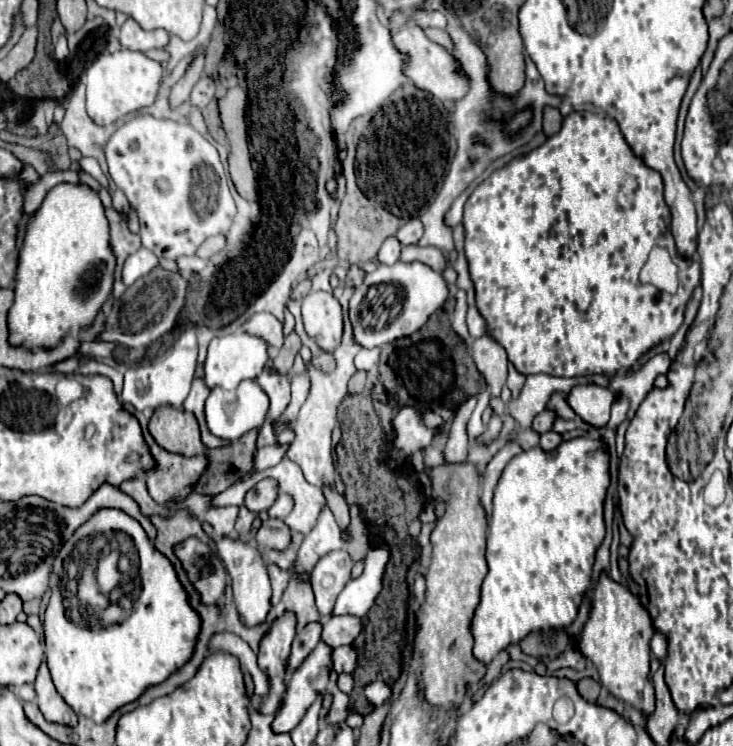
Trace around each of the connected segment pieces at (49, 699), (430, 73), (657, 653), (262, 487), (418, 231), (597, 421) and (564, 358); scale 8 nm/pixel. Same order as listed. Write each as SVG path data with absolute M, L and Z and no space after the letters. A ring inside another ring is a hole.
M43 660L37 680L35 680L35 690L37 690L37 702L39 708L43 712L43 716L49 722L57 722L57 724L65 724L65 726L75 726L77 724L77 714L73 712L73 708L59 696L49 668L47 668L47 660Z
M393 12L389 16L389 30L395 48L405 56L403 74L419 88L433 94L439 100L459 100L467 92L467 80L457 74L453 56L439 44L431 42L425 32L403 12Z
M655 631L651 639L651 652L660 661L663 661L666 658L668 652L668 644L666 637L661 634L661 632Z
M265 478L265 480L257 482L257 484L247 492L247 496L245 496L245 506L247 506L251 512L259 514L259 512L263 512L263 510L269 510L271 504L275 502L275 498L277 498L277 484L275 484L275 480Z
M411 218L405 226L399 228L397 232L397 240L403 244L403 246L409 246L409 244L417 244L423 236L423 224L419 218Z
M577 384L567 394L567 404L573 412L593 428L605 428L611 414L615 392L597 384Z
M571 112L569 116L563 118L563 126L557 134L549 136L539 148L531 150L529 154L517 156L503 168L495 170L485 182L481 182L473 190L473 194L469 196L465 204L465 214L463 214L465 256L469 262L469 274L475 286L477 310L487 322L487 334L505 348L509 362L515 366L517 372L525 376L543 372L543 374L561 376L561 378L577 378L577 376L593 376L593 374L615 374L615 372L631 368L643 354L647 354L651 348L655 348L663 340L669 340L679 330L685 318L685 308L699 280L697 278L699 262L693 258L679 256L669 224L671 224L671 210L663 198L663 178L657 170L645 166L643 160L635 158L631 148L627 148L627 142L619 130L619 124L609 116L599 116L591 112ZM653 246L669 248L673 258L681 262L681 268L683 268L681 284L685 286L685 292L679 292L677 296L669 296L665 292L647 292L647 286L641 286L639 270L647 262L649 250Z

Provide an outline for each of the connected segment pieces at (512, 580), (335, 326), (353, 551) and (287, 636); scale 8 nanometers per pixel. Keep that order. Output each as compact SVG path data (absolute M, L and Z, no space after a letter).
M575 438L561 442L555 452L533 448L515 456L495 488L493 514L487 532L489 572L483 580L481 602L471 620L475 638L473 656L489 664L509 644L517 644L529 632L565 630L577 618L585 592L591 586L595 552L605 536L603 500L609 488L609 454L601 440Z
M311 292L301 304L305 332L321 350L335 350L343 334L341 304L329 292Z
M351 505L350 509L350 535L349 554L354 561L363 561L368 553L369 541L364 534L362 513L357 505Z
M283 612L271 628L265 632L259 644L259 666L271 680L269 696L263 700L259 712L261 714L275 714L279 708L279 696L285 688L285 662L289 656L291 642L297 634L297 620L293 612Z

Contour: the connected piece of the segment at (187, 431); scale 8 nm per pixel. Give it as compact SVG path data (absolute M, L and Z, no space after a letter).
M157 408L149 420L149 434L167 452L183 456L197 456L207 452L199 436L199 426L195 424L195 416L181 408Z

